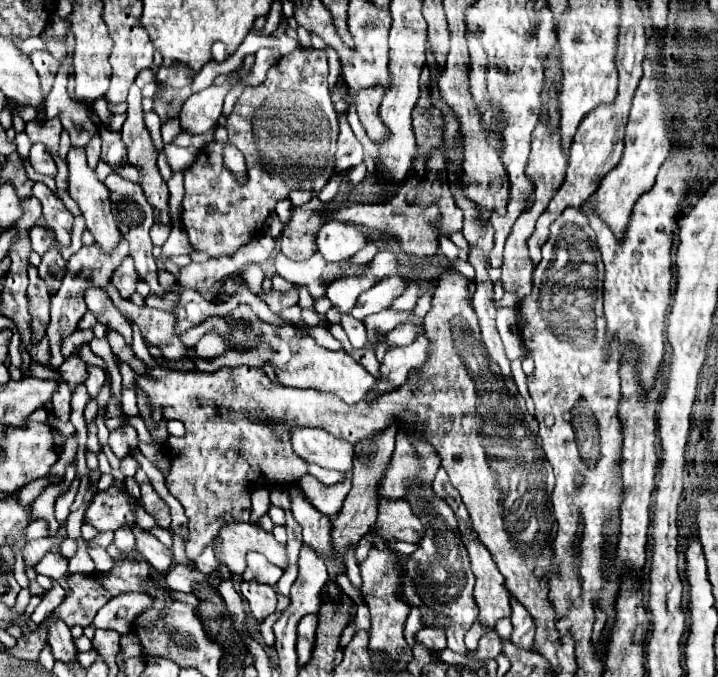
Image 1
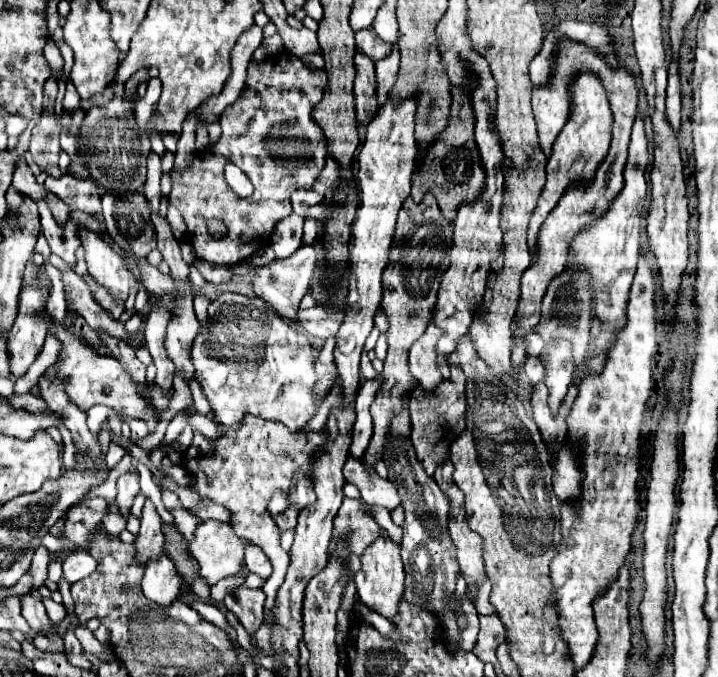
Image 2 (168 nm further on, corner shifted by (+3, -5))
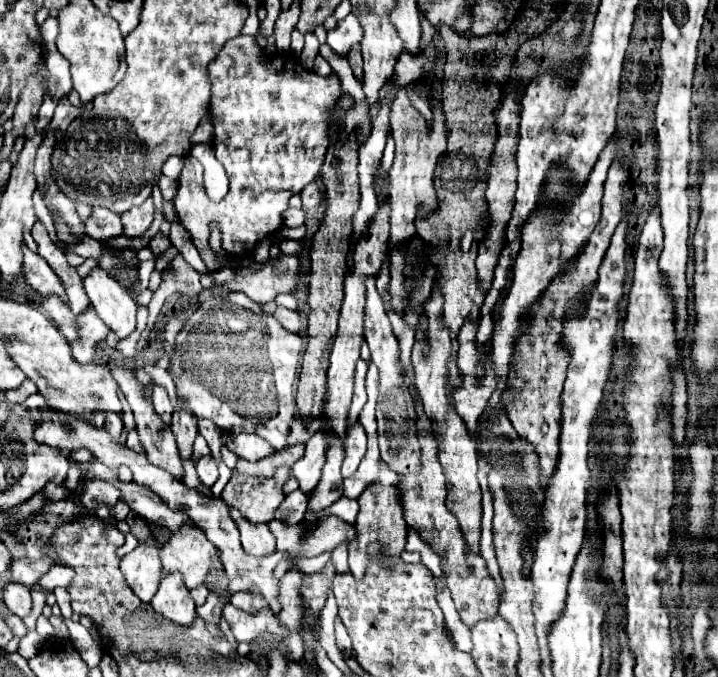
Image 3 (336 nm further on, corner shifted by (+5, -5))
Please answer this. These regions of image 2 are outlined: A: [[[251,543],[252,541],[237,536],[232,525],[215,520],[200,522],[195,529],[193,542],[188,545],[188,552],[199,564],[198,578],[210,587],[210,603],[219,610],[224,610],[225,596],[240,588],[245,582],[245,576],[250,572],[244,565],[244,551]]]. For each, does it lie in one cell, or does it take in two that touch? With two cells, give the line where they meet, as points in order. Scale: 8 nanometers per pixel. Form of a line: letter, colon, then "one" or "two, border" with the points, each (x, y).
A: two, border (243, 564), (238, 572), (224, 577), (210, 587)

